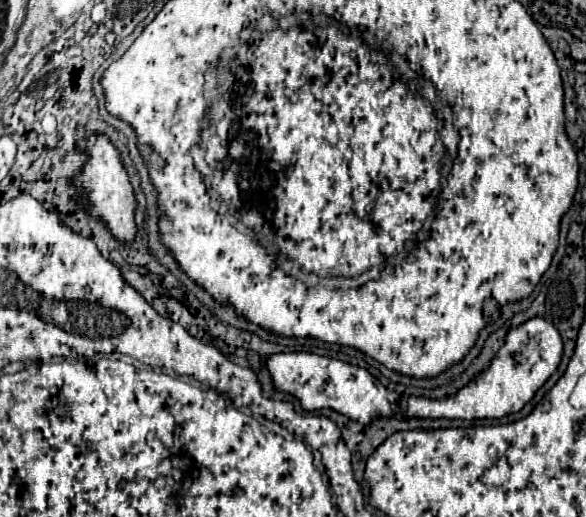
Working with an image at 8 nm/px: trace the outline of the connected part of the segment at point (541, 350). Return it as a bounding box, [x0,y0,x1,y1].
[410,317,562,419]

